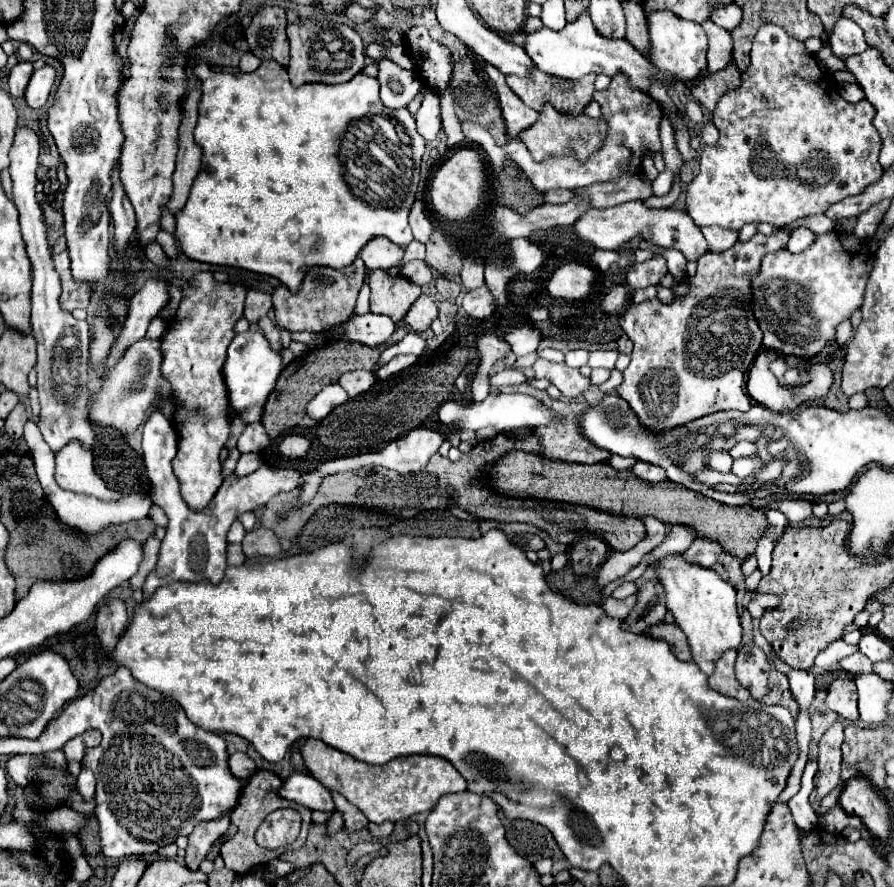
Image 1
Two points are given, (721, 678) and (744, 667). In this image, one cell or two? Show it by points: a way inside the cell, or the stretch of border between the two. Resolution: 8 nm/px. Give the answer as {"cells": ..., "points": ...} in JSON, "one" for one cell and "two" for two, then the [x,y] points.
{"cells":"two","points":[[737,649],[736,662],[734,667],[736,679],[741,683],[741,686],[743,686],[743,688],[746,688],[750,692],[750,697]]}

